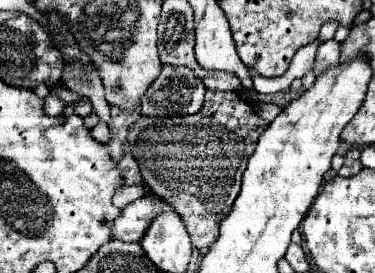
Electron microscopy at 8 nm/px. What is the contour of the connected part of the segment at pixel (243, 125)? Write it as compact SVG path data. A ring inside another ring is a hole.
M207 91L205 103L197 115L185 117L139 117L135 125L129 127L129 147L139 163L145 183L163 201L171 203L175 211L185 221L191 243L197 249L211 247L219 237L219 223L231 211L235 197L239 195L241 175L247 167L247 159L253 155L259 135L267 129L267 121L255 115L253 107L239 99L235 91Z

